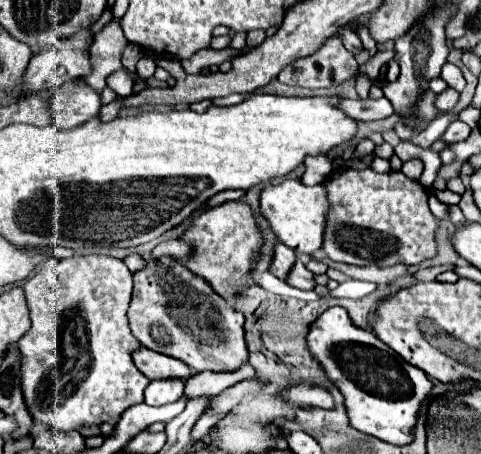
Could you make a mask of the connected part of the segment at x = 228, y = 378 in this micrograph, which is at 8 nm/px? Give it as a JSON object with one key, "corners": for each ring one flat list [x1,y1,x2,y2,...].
{"corners":[[242,365,240,369,236,369,232,373,210,373,210,371,194,373,192,377,188,377,184,393,190,399,198,397,198,395,218,395,220,391,228,389,230,385,234,385,242,379,248,379,252,375,254,375,254,371,248,365]]}

